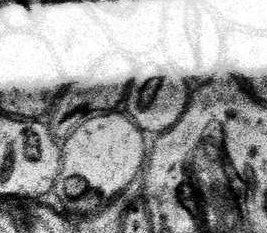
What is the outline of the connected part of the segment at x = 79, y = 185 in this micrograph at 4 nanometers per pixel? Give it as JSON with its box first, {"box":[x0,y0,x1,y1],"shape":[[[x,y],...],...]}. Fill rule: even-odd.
{"box":[59,111,147,215],"shape":[[[110,111],[94,113],[82,120],[81,126],[71,136],[64,138],[61,151],[61,180],[59,194],[80,215],[96,213],[110,201],[116,201],[122,196],[124,189],[133,185],[133,180],[142,176],[147,165],[147,137],[141,128],[124,112]]]}

